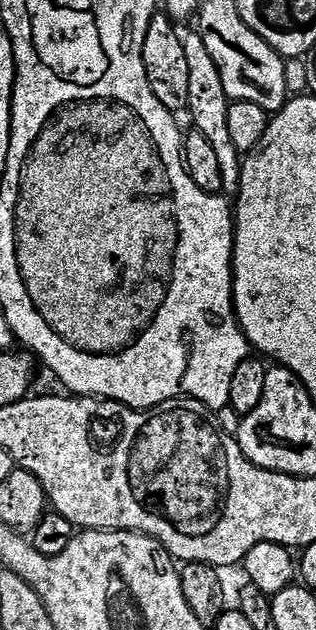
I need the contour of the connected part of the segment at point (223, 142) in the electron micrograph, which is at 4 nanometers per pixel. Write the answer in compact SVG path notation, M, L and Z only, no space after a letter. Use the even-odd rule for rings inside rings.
M198 34L192 35L192 40L189 39L184 43L183 49L185 50L185 58L189 61L189 102L187 103L187 112L193 123L194 131L205 134L206 140L213 145L213 150L217 154L217 163L221 165L221 182L223 183L223 192L226 193L228 197L234 198L239 195L239 169L241 167L241 154L237 150L237 146L233 146L233 138L229 135L229 106L232 101L228 100L225 94L225 86L221 82L221 74L217 70L217 62L213 62L213 58L209 58L209 50L205 50L205 42Z

